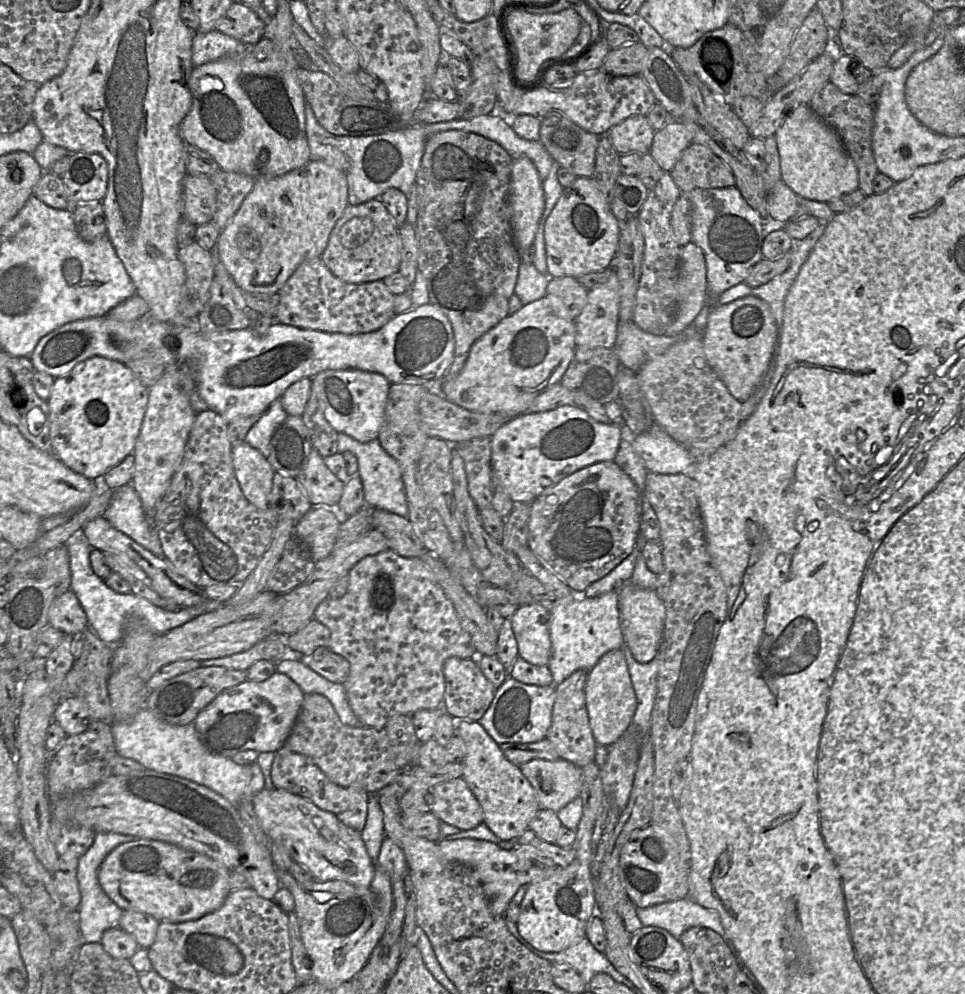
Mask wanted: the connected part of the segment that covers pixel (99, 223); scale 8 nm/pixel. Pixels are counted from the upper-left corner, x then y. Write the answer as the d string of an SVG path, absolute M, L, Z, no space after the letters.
M101 201L81 202L73 206L74 225L79 237L87 242L107 235L107 223Z

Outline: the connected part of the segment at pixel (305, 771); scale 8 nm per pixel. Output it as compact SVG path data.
M284 746L276 751L271 767L271 779L275 788L286 790L312 802L321 810L334 814L347 827L362 832L368 812L367 793L361 787L342 787L332 782L324 772L305 755L292 752Z

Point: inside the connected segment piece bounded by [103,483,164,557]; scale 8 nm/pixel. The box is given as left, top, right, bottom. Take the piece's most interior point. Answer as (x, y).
(125, 512)

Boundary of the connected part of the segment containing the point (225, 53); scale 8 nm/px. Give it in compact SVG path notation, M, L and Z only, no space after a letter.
M217 30L194 34L192 42L192 63L194 67L237 55L247 45Z

